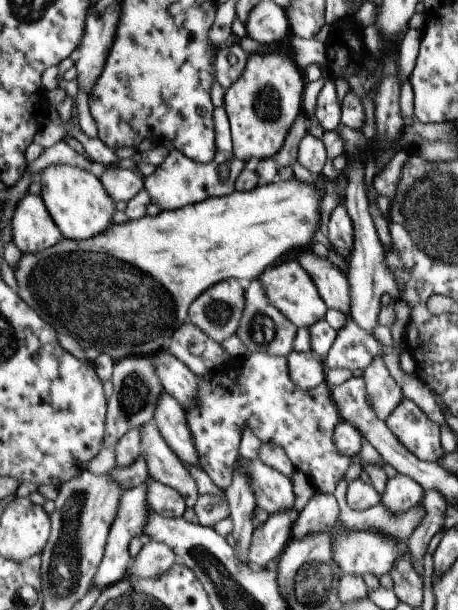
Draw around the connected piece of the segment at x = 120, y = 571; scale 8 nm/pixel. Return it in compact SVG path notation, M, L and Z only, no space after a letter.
M147 480L141 482L139 486L124 490L121 494L119 504L117 504L117 512L115 518L109 528L106 544L104 545L104 554L101 563L93 576L92 584L97 588L106 588L109 584L121 580L127 575L127 564L129 563L128 546L133 538L143 534L143 526L147 522L147 514L149 514L149 504L147 504Z

